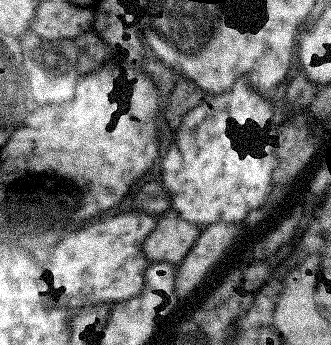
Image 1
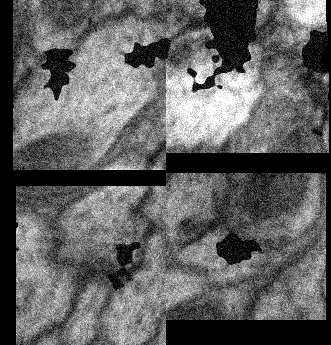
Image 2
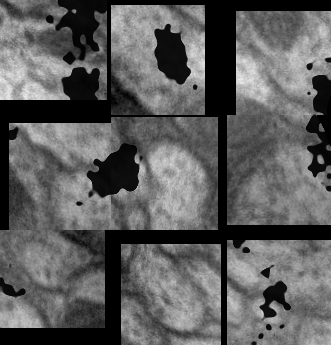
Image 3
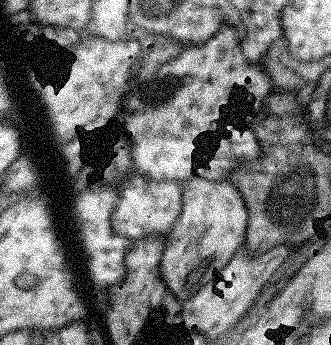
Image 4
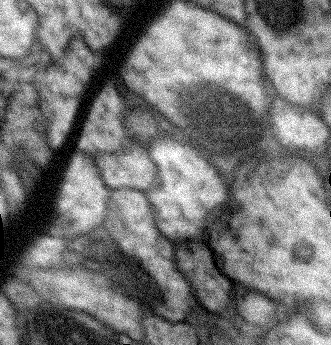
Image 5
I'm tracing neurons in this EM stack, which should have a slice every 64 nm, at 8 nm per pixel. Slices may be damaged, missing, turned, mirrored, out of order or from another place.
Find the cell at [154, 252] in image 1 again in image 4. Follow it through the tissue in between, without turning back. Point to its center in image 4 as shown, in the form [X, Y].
[149, 211]

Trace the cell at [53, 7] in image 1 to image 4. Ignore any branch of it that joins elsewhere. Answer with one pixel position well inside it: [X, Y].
[69, 6]

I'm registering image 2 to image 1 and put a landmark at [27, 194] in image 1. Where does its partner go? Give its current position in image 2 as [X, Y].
[30, 162]

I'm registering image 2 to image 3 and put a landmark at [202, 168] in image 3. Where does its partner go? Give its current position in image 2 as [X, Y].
[81, 200]

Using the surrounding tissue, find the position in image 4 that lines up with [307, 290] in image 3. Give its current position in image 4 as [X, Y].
[31, 328]

